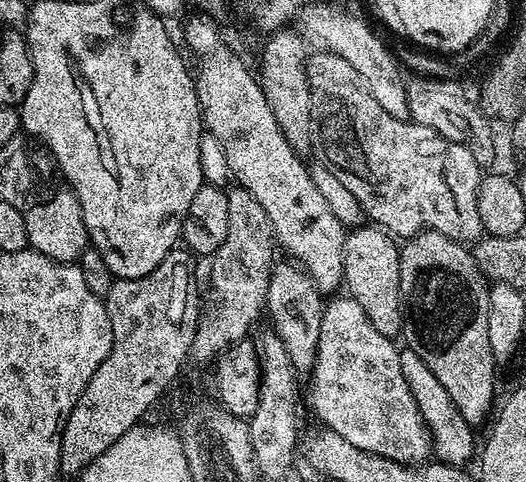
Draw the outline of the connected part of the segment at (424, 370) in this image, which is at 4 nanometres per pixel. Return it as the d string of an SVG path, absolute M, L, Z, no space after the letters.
M405 347L400 350L400 355L399 367L403 367L403 379L407 381L407 387L411 387L411 395L415 395L419 415L423 415L425 426L429 428L429 434L433 440L432 456L446 465L464 466L466 464L464 461L475 453L475 445L473 449L474 426L469 425L467 419L463 419L463 415L459 415L459 407L451 403L451 395L447 395L443 383L435 379L431 367L427 367L427 363L423 363L423 359L415 355L415 351Z

